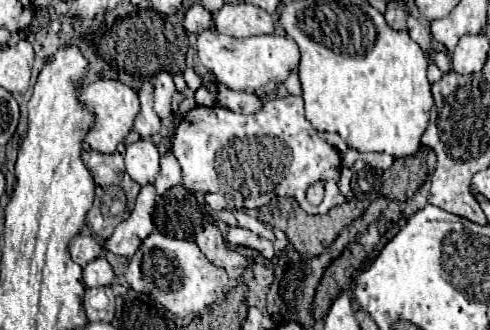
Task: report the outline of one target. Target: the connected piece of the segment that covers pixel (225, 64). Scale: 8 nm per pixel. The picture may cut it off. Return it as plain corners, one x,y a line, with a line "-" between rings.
206,30
198,34
198,58
216,76
220,84
236,92
256,92
256,96
270,96
278,92
278,86
298,68
300,52
294,40
278,34
262,34
248,38
232,38

